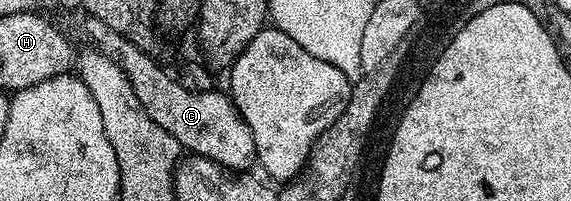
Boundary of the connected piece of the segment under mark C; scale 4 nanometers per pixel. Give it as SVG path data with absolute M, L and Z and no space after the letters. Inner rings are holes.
M84 18L83 27L92 39L94 46L119 64L119 68L127 74L131 83L131 95L134 102L143 106L142 114L152 119L156 127L165 129L179 143L184 152L191 155L202 155L212 159L220 168L232 167L232 172L243 173L250 163L256 162L253 133L249 125L235 108L230 94L212 89L207 92L190 92L182 88L174 74L167 75L160 60L147 55L137 45L133 45L125 37L113 33L113 29L105 26L101 20Z

